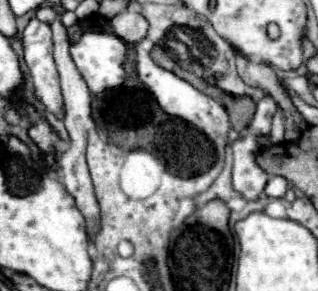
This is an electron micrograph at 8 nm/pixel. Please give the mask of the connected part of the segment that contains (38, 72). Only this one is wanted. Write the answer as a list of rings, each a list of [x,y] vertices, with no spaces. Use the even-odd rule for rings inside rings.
[[[32,19],[24,29],[22,43],[24,43],[24,59],[32,71],[36,97],[42,101],[44,109],[62,117],[62,93],[56,63],[52,57],[50,25]]]

